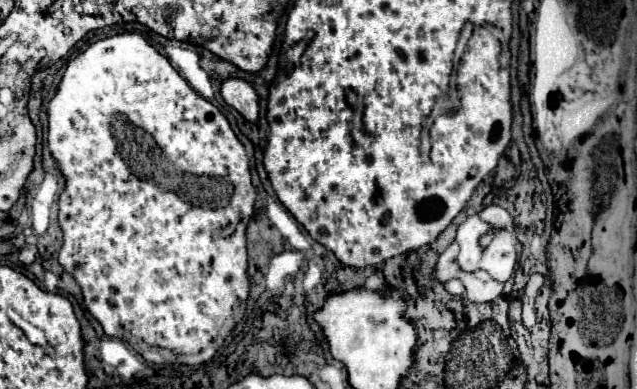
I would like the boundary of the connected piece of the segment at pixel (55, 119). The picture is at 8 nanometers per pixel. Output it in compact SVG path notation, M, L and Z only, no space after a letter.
M121 33L91 43L83 53L69 61L65 75L57 87L57 93L47 105L49 135L47 145L51 157L57 161L57 169L65 177L65 189L59 199L59 225L63 231L63 247L59 251L61 267L79 283L87 311L101 323L109 337L117 337L129 343L143 359L153 363L181 363L201 365L211 359L217 349L215 339L221 335L227 319L233 317L237 305L249 299L249 275L247 275L247 237L245 229L255 213L255 187L251 183L249 155L243 143L233 133L227 117L207 99L197 95L189 83L171 67L169 59L161 55L139 33Z

